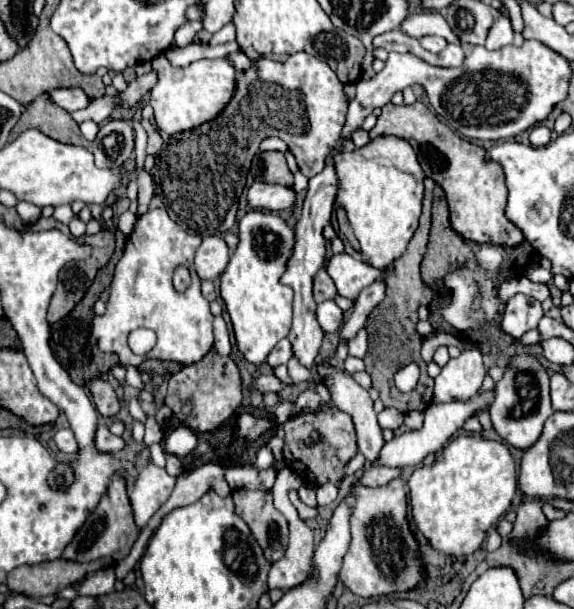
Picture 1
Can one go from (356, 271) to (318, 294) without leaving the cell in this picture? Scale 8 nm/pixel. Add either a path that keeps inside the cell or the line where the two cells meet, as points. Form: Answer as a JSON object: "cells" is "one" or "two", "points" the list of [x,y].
{"cells":"two","points":[[325,266],[327,274],[329,274],[329,276],[333,279],[333,282],[335,283],[338,294]]}

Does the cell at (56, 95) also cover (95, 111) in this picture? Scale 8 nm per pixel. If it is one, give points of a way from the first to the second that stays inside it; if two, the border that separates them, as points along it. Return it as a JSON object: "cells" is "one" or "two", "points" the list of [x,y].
{"cells":"two","points":[[70,113],[76,112],[77,110],[82,110],[83,108],[87,108],[87,106],[89,106],[90,104],[90,101]]}

